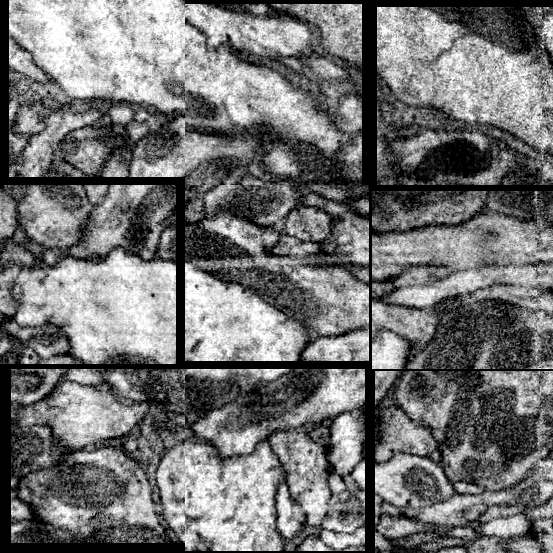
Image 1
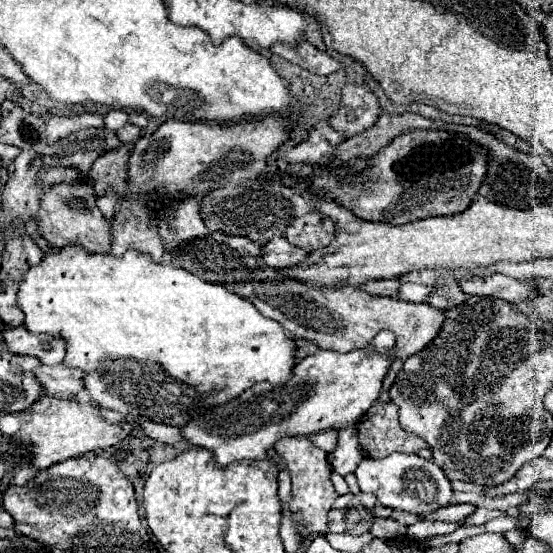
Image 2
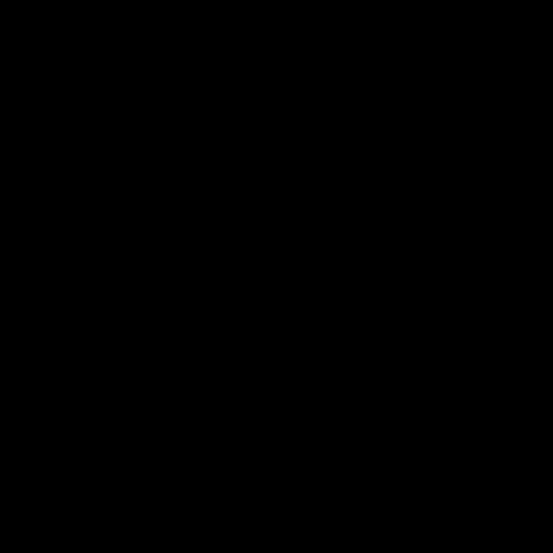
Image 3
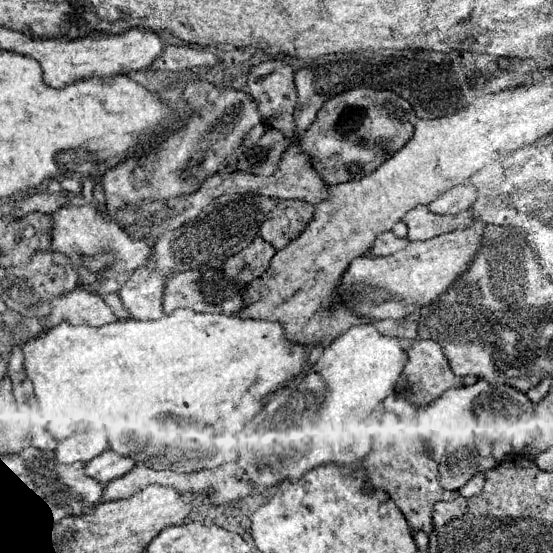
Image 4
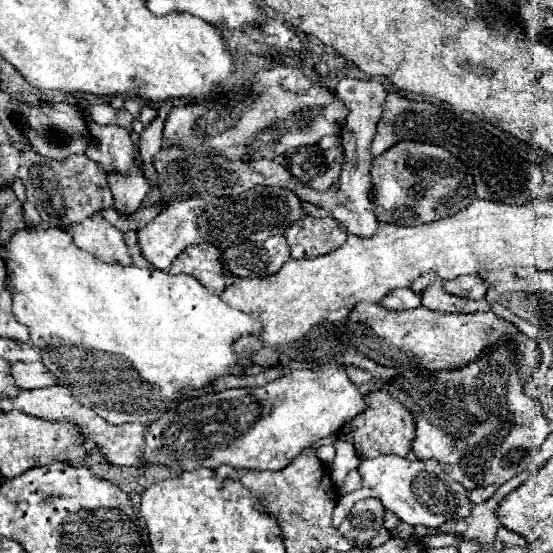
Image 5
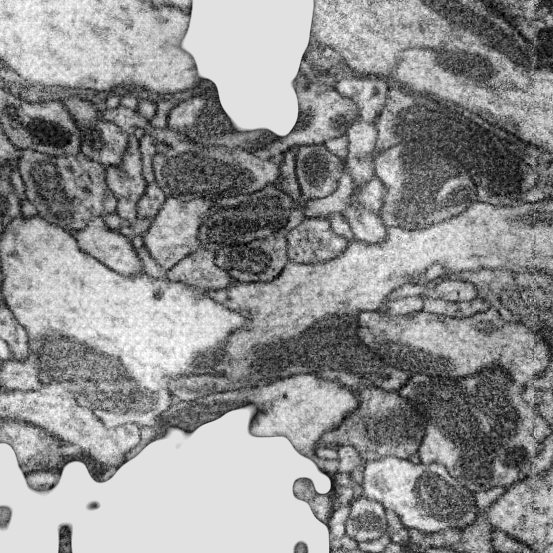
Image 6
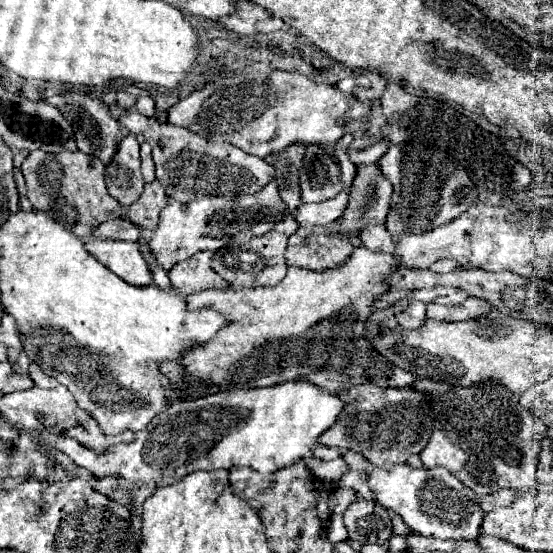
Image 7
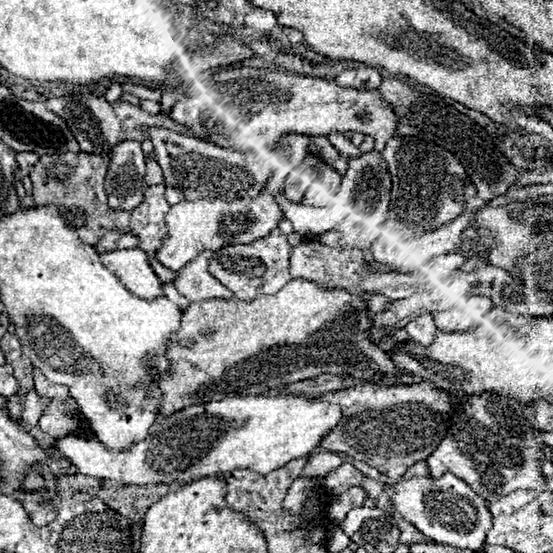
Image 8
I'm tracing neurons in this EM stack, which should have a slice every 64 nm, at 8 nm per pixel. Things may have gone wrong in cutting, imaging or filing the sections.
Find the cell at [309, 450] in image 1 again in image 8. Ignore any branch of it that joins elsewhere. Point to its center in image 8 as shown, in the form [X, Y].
[260, 497]

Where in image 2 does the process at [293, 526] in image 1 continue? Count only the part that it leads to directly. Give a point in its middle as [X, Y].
[328, 391]

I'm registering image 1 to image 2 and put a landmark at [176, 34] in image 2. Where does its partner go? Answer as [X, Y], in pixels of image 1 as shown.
[184, 26]

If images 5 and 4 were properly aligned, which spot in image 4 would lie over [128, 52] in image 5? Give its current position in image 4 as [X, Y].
[41, 133]

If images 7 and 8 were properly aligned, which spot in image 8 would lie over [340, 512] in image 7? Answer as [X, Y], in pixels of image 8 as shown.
[344, 515]

